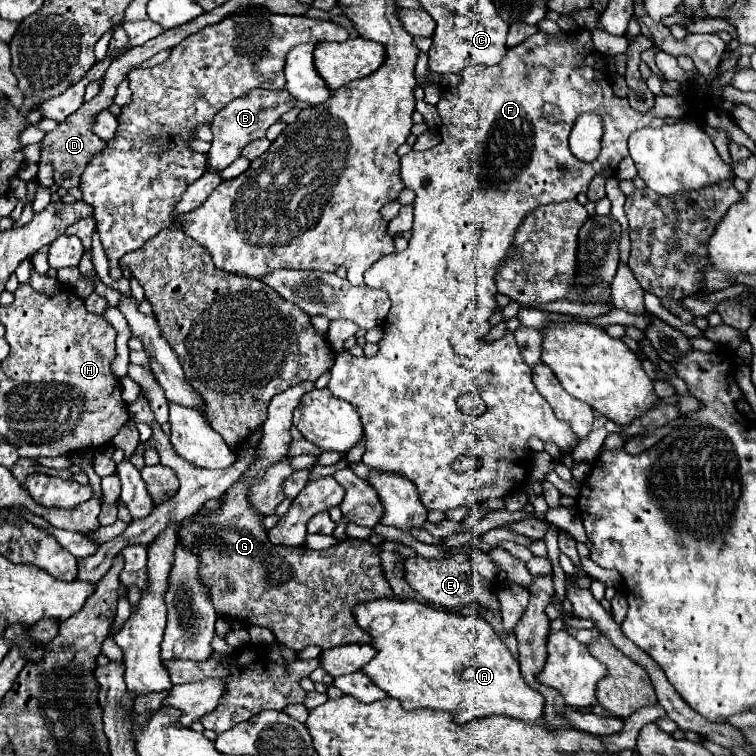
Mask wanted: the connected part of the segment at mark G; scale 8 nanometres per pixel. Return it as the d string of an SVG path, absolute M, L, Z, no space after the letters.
M300 382L286 392L272 398L268 408L268 418L262 424L262 438L256 444L256 458L248 466L248 470L238 478L238 482L232 484L220 498L220 506L216 510L202 508L202 516L190 516L180 522L180 544L182 548L190 550L198 558L198 572L200 582L208 588L208 596L212 600L212 606L220 618L234 620L244 626L266 626L274 632L276 640L294 652L304 650L306 646L318 646L322 650L344 646L344 644L370 644L372 636L362 630L356 622L356 616L352 608L356 604L364 604L370 600L380 598L394 598L394 592L386 578L382 576L380 558L378 558L378 546L368 544L368 540L356 540L348 538L342 544L336 544L328 550L310 550L302 546L276 546L268 538L268 530L264 528L264 514L260 514L250 502L248 494L250 488L264 478L266 470L278 462L282 462L288 456L288 448L292 442L290 428L292 428L292 412L300 404L302 396L314 390L314 382Z

